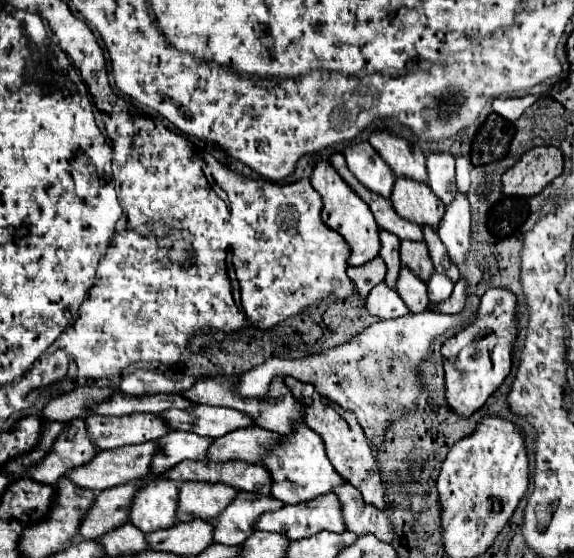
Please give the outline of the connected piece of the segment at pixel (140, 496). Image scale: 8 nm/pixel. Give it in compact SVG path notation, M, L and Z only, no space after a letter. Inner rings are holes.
M156 478L140 486L128 510L128 522L138 526L138 530L146 534L170 528L174 526L176 506L178 506L176 482L166 478Z

